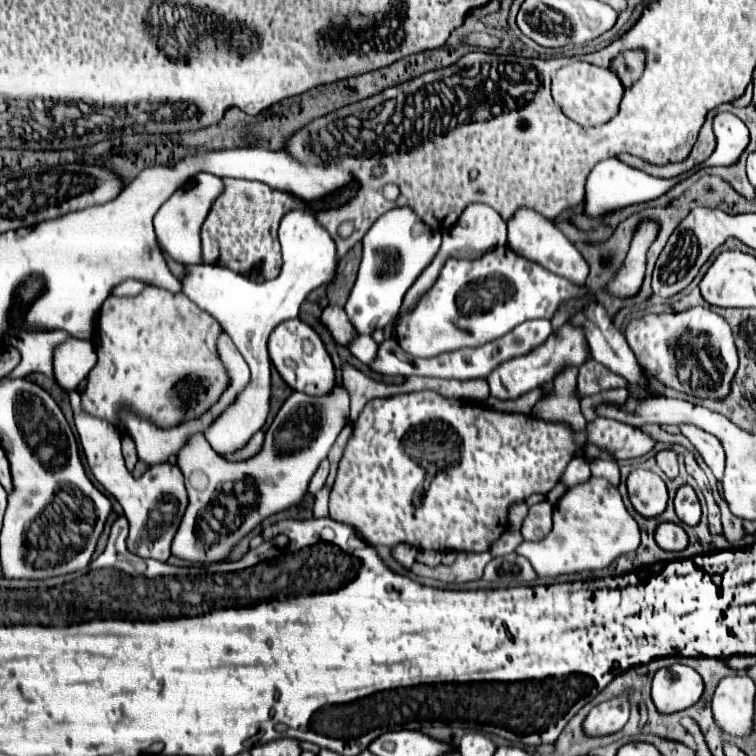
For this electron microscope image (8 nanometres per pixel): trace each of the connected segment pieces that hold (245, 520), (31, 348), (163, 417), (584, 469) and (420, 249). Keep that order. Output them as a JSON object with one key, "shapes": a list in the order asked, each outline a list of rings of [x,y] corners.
{"shapes":[[[[334,386],[334,390],[322,398],[292,392],[268,428],[268,440],[264,450],[260,452],[260,456],[254,456],[250,460],[228,462],[212,450],[204,434],[194,434],[194,438],[188,438],[186,446],[182,446],[182,450],[178,450],[176,454],[176,466],[182,470],[184,486],[188,486],[188,508],[172,542],[172,554],[188,562],[202,562],[202,564],[222,562],[236,546],[236,542],[244,538],[264,518],[280,510],[286,510],[290,506],[296,506],[304,498],[314,470],[326,458],[340,430],[346,426],[348,416],[350,416],[350,394],[344,386]]],[[[10,328],[6,338],[8,346],[14,346],[20,352],[20,364],[12,370],[10,376],[24,378],[32,372],[40,372],[52,376],[52,352],[54,348],[70,338],[64,330],[50,330],[50,332],[28,332],[20,328]]],[[[150,286],[150,288],[142,290],[142,294],[138,294],[136,298],[114,298],[114,296],[110,296],[110,298],[104,302],[104,306],[102,306],[102,312],[100,312],[100,318],[98,318],[98,326],[96,326],[96,334],[94,334],[94,346],[96,346],[96,352],[98,352],[98,362],[96,362],[94,370],[90,372],[90,376],[88,376],[88,388],[86,388],[86,392],[82,394],[82,406],[84,406],[84,410],[86,410],[88,414],[94,414],[96,418],[108,420],[108,422],[112,422],[112,424],[116,424],[116,426],[118,426],[118,420],[114,420],[114,418],[118,416],[118,408],[120,408],[122,404],[132,406],[132,410],[134,410],[136,414],[148,416],[148,418],[150,418],[156,426],[160,426],[160,428],[172,428],[172,426],[180,424],[182,420],[190,420],[190,418],[200,416],[204,410],[208,410],[208,408],[220,398],[220,394],[222,394],[222,392],[226,390],[226,386],[228,386],[228,376],[226,376],[226,372],[224,372],[222,362],[220,362],[218,356],[216,356],[216,338],[218,338],[220,332],[222,332],[220,324],[218,324],[208,312],[200,310],[200,308],[198,308],[188,296],[184,296],[184,294],[170,294],[168,290],[160,290],[160,288],[152,288],[152,286]]],[[[574,458],[568,464],[566,472],[562,474],[562,482],[564,482],[566,488],[576,486],[576,484],[582,484],[588,478],[590,478],[590,466],[588,466],[588,460],[586,458]]],[[[404,206],[392,208],[390,212],[380,216],[366,232],[362,244],[364,256],[358,270],[358,280],[350,292],[344,310],[358,332],[370,334],[378,328],[386,328],[390,322],[396,320],[406,290],[416,282],[422,270],[436,256],[440,248],[440,232],[426,226],[418,218],[418,214],[414,214],[414,210]]]]}

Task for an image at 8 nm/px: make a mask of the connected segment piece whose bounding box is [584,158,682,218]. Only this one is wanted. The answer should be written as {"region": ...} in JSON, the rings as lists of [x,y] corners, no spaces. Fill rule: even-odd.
{"region":[[[606,158],[606,160],[598,162],[592,168],[592,172],[586,180],[586,206],[584,206],[584,212],[588,216],[598,218],[598,216],[602,216],[606,212],[612,212],[616,208],[648,202],[648,200],[654,200],[654,198],[662,196],[668,188],[672,188],[680,180],[682,178],[656,178],[656,176],[650,176],[650,174],[638,170],[638,168],[632,168],[632,166],[624,164],[618,158]]]}

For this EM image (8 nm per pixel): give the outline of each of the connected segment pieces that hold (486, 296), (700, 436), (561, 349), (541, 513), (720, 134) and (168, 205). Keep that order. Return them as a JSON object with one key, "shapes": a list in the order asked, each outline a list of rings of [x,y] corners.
{"shapes":[[[[498,246],[490,252],[486,252],[482,258],[476,260],[460,260],[460,258],[448,258],[448,262],[442,266],[438,280],[434,286],[422,294],[408,312],[404,312],[396,322],[396,342],[406,350],[408,354],[430,358],[442,352],[452,352],[458,348],[472,348],[482,346],[486,342],[492,342],[500,338],[502,334],[508,334],[512,328],[526,320],[534,318],[546,318],[552,320],[552,316],[558,312],[558,308],[574,298],[586,298],[588,286],[576,286],[574,282],[556,276],[548,272],[544,266],[534,264],[522,256],[518,256],[508,246]]],[[[682,424],[680,430],[694,444],[694,448],[700,452],[700,456],[704,458],[704,462],[708,464],[708,468],[712,470],[716,480],[722,482],[724,450],[722,450],[722,444],[718,442],[718,438],[714,438],[712,434],[706,434],[704,430],[700,430],[696,426],[690,426],[690,424]]],[[[562,326],[558,334],[552,334],[548,338],[546,344],[542,344],[540,348],[532,350],[530,354],[522,356],[522,358],[514,358],[510,362],[502,362],[502,366],[494,368],[492,374],[486,378],[488,388],[490,388],[490,396],[500,398],[500,400],[512,400],[512,398],[520,398],[522,394],[542,386],[544,382],[554,380],[554,376],[564,368],[564,366],[580,366],[584,364],[588,358],[588,342],[584,340],[582,330],[576,330],[572,326]]],[[[540,502],[530,506],[528,516],[522,524],[524,540],[542,540],[552,530],[552,506],[548,502]]],[[[718,112],[714,116],[714,134],[716,134],[716,150],[704,162],[704,166],[730,166],[734,164],[744,148],[748,146],[748,128],[746,124],[734,116],[732,112]]],[[[212,174],[194,176],[184,188],[176,190],[154,216],[154,230],[158,242],[164,250],[180,264],[202,264],[202,248],[200,248],[200,228],[214,204],[214,198],[224,190],[224,182]]]]}

